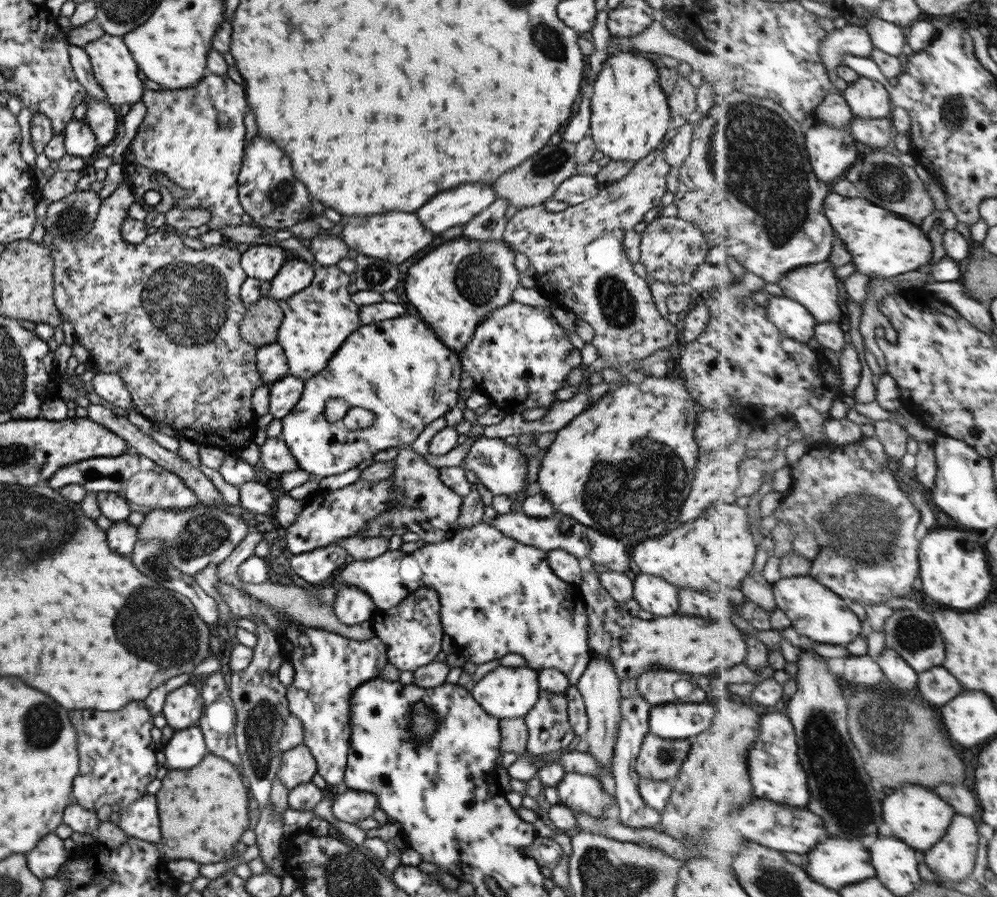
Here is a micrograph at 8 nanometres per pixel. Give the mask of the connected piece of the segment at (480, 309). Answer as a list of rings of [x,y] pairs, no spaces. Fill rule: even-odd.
[[[461,235],[444,240],[438,248],[428,252],[424,258],[410,266],[404,286],[406,298],[418,310],[420,318],[437,334],[447,347],[460,352],[470,342],[476,328],[498,307],[513,301],[512,296],[522,279],[515,266],[516,252],[506,241],[479,241]]]

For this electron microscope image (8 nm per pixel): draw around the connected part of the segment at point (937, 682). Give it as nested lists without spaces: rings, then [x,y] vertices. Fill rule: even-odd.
[[[944,665],[920,673],[919,682],[922,696],[934,705],[948,704],[962,692],[962,682]]]

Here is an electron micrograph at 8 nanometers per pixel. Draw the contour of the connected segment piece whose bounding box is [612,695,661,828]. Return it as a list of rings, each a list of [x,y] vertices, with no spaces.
[[[640,695],[620,699],[621,719],[616,746],[614,746],[615,756],[612,763],[614,788],[612,788],[612,792],[618,810],[617,818],[624,826],[630,828],[658,828],[658,824],[661,822],[661,813],[646,805],[640,797],[638,792],[639,777],[635,772],[640,746],[642,746],[646,734],[649,734],[649,712],[651,707],[652,705]]]

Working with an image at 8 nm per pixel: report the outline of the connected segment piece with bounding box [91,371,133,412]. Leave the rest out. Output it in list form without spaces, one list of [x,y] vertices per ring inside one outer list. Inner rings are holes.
[[[98,372],[92,379],[94,392],[104,400],[124,408],[127,412],[133,410],[131,394],[126,389],[119,374]]]

